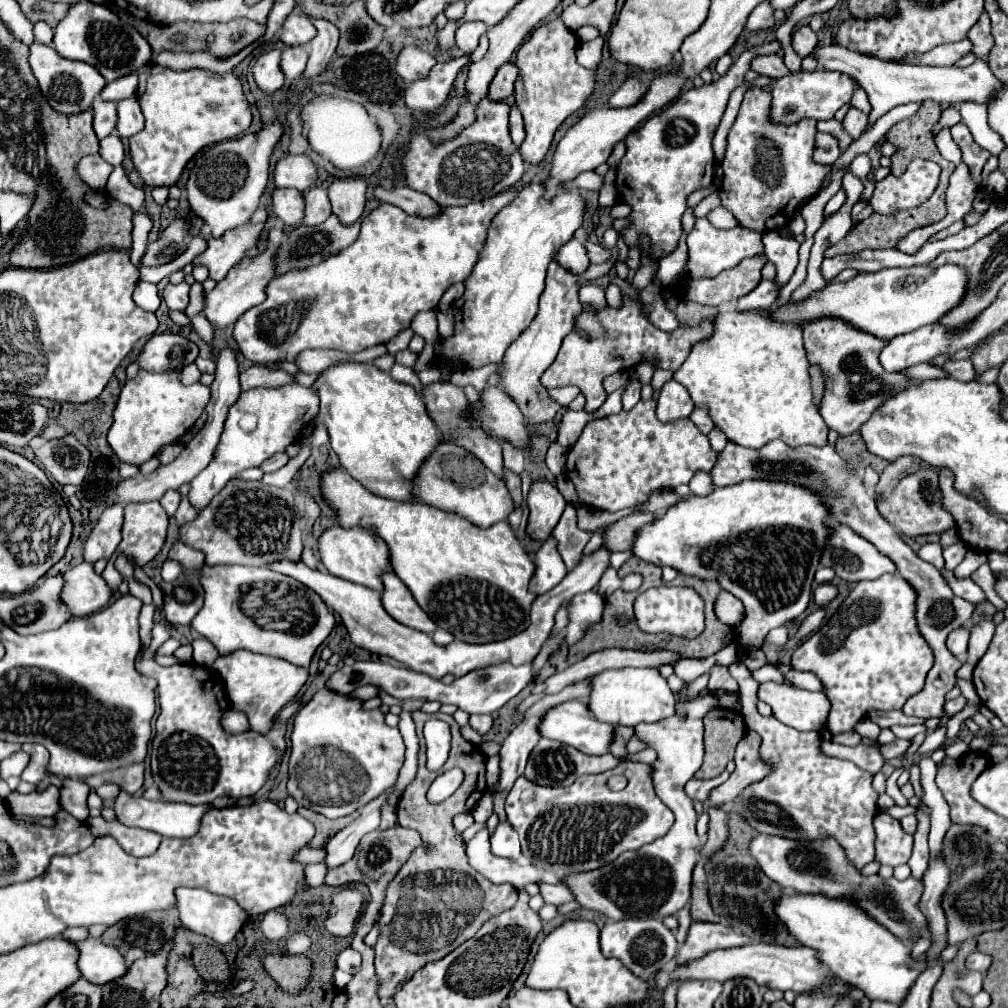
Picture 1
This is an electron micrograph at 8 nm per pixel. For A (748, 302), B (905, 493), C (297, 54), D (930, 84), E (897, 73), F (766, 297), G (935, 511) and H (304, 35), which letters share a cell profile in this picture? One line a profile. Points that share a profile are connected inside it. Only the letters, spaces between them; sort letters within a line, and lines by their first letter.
A F
B G
C
D E
H

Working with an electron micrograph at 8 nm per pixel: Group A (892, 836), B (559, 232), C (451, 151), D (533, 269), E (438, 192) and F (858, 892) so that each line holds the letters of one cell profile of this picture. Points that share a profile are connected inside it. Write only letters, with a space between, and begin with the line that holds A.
A
B D
C E
F

